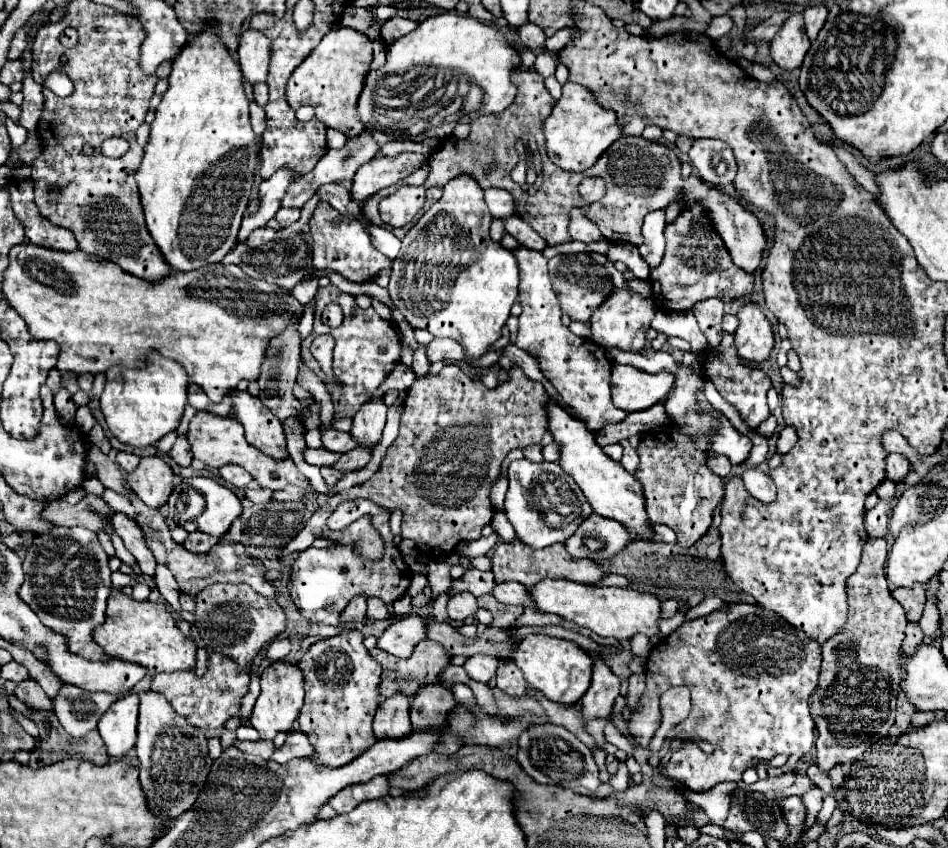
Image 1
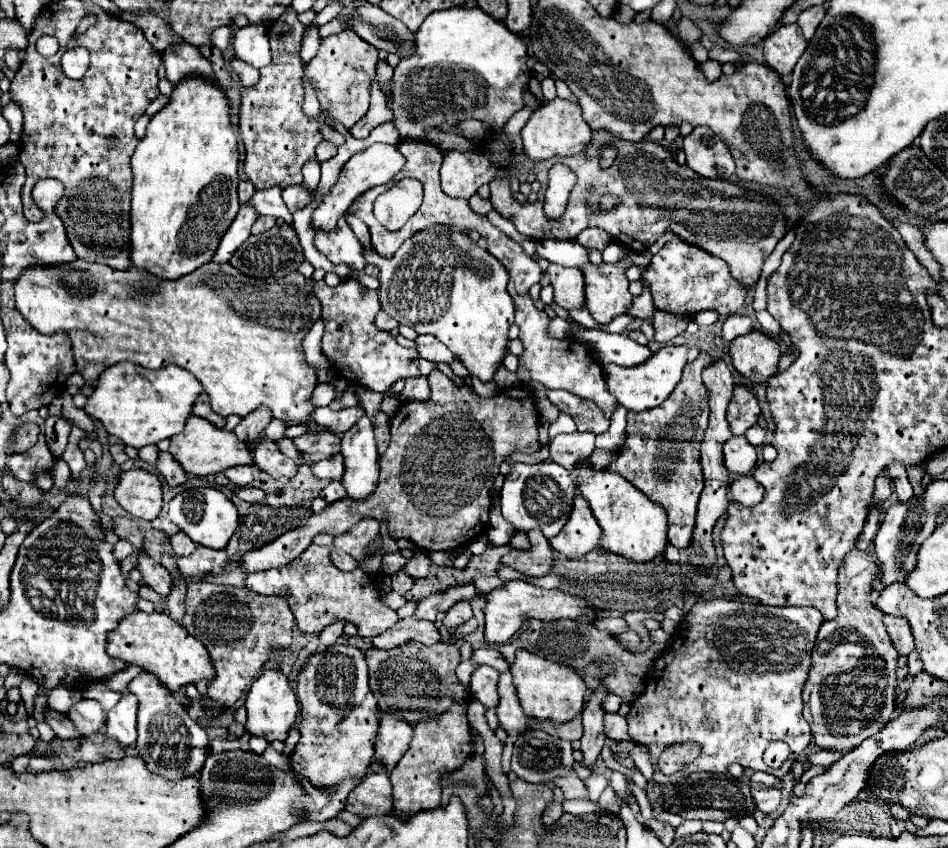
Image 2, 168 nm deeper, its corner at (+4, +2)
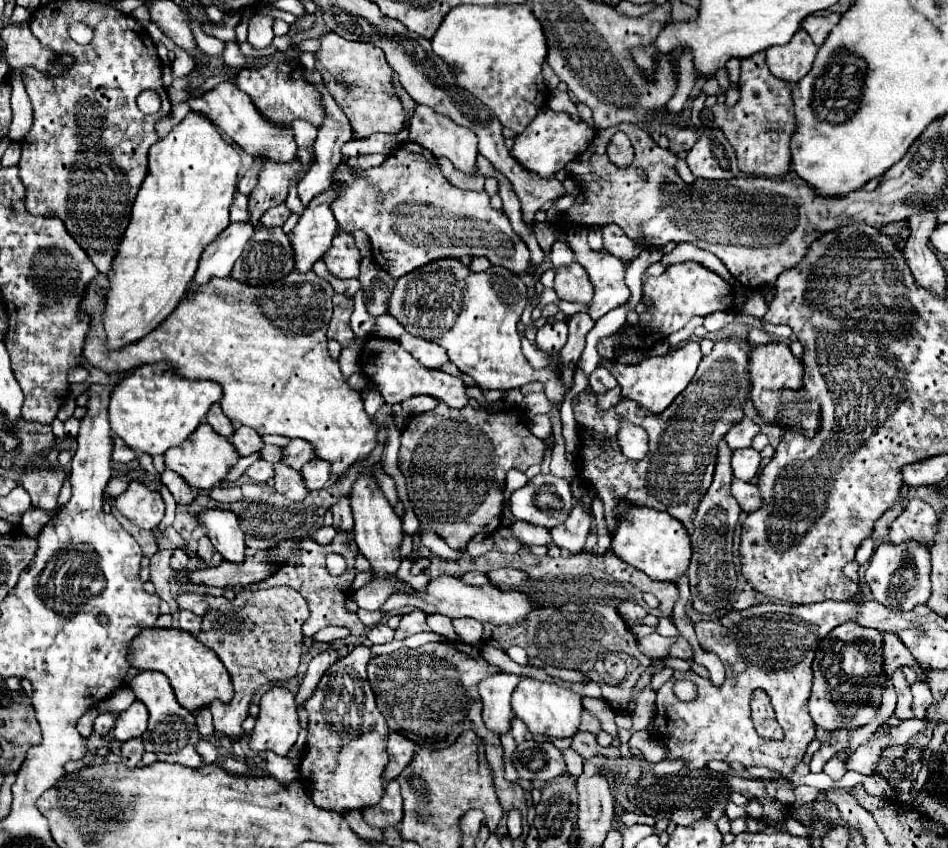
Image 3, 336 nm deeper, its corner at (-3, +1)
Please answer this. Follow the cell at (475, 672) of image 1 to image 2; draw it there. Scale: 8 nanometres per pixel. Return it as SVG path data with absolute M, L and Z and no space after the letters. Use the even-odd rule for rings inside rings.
M478 666L470 680L470 694L484 704L484 708L498 706L498 672L490 666Z

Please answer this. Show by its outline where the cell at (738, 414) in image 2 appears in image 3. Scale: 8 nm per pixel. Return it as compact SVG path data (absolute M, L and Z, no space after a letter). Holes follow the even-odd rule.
M741 419L737 421L729 433L725 435L725 441L731 445L731 449L741 449L741 447L751 447L751 439L761 431L761 427L757 423L753 423L751 419Z

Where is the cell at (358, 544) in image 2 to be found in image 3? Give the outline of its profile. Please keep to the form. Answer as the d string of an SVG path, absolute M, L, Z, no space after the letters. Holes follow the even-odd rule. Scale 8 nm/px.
M337 531L333 543L329 545L319 545L317 541L313 539L303 539L301 541L301 553L295 555L295 557L289 557L283 567L279 567L279 571L273 575L273 577L267 577L267 581L261 581L261 583L253 583L249 587L243 587L245 591L257 591L257 589L267 589L267 587L277 587L277 585L289 585L293 589L297 589L305 601L309 603L309 609L311 609L311 619L303 625L303 633L307 637L313 637L317 631L325 629L325 627L331 627L331 625L341 625L341 627L347 627L351 629L353 635L365 635L369 629L361 623L361 619L357 617L357 613L351 613L347 609L347 599L349 599L349 593L351 593L351 585L353 585L353 579L357 575L355 571L355 559L359 555L359 549L355 547L355 539L353 539L353 533L345 533L345 531ZM327 553L341 553L345 559L347 559L347 573L339 575L339 577L333 577L327 567L325 567L325 555Z

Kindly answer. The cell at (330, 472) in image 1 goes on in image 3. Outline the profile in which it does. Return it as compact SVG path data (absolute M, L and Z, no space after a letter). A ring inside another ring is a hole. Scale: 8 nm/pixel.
M341 497L333 507L333 527L335 529L343 529L343 531L353 531L353 515L351 515L351 507L349 507L349 499Z

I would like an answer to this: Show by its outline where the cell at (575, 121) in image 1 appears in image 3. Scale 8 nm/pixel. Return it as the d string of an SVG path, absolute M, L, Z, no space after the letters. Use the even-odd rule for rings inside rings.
M547 105L539 109L535 119L527 125L527 129L515 137L515 145L511 149L511 155L529 171L535 171L541 177L553 177L557 171L561 171L571 159L575 159L579 153L583 153L589 143L593 141L595 131L583 121L575 121L567 113L557 113L549 109Z

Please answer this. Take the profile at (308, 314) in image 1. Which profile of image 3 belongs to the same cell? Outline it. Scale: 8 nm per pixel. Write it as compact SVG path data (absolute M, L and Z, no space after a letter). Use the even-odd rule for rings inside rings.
M291 439L291 443L283 449L283 463L291 465L293 469L301 469L305 463L317 459L315 449L305 439Z

